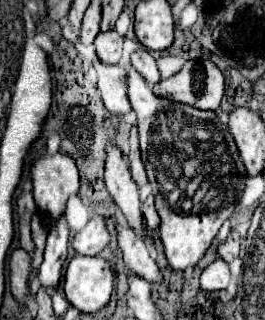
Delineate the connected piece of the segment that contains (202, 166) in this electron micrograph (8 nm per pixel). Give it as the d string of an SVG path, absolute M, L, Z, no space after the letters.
M129 68L127 74L127 96L139 120L137 126L139 126L141 156L147 168L149 182L153 186L155 208L161 218L159 238L165 248L165 258L173 272L183 272L187 268L197 266L197 262L213 242L219 226L235 212L237 198L245 188L245 168L237 154L233 136L229 134L227 126L223 126L223 122L215 112L209 110L205 112L187 104L177 104L171 100L157 98L147 86L147 82L143 80L143 76L133 68Z

